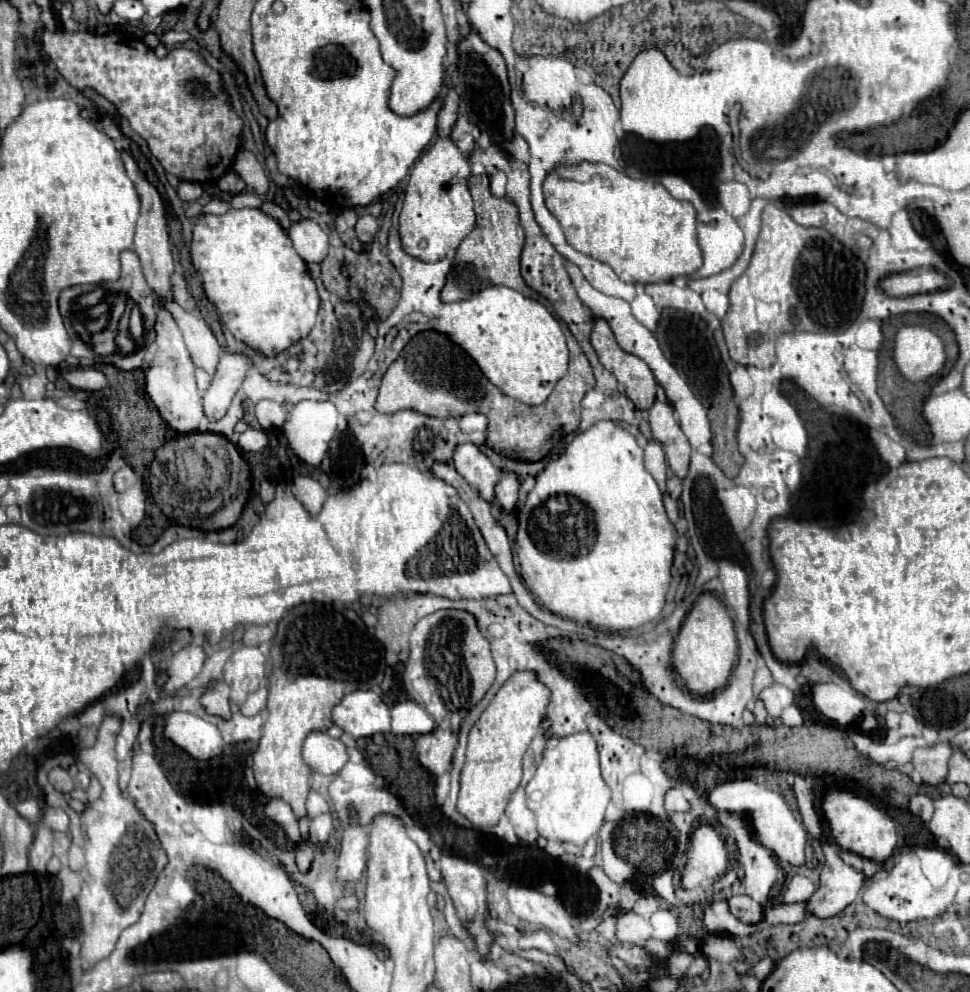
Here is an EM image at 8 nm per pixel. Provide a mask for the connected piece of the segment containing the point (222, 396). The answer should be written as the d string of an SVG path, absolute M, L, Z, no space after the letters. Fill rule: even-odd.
M227 350L221 356L213 382L203 398L205 416L209 420L219 420L227 412L235 392L241 388L245 376L249 374L249 368L251 368L251 358L243 352Z

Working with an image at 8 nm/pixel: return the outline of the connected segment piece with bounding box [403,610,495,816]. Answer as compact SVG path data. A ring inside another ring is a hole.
M437 610L421 618L411 632L409 644L411 652L403 674L405 692L421 708L425 708L439 724L430 733L419 736L415 746L419 750L419 762L427 768L428 773L436 776L435 802L443 815L447 816L441 804L453 804L451 782L459 782L459 771L454 762L465 762L468 735L473 724L467 728L463 746L459 732L469 722L469 710L491 688L495 680L495 662L491 656L489 640L481 634L477 618L467 610Z

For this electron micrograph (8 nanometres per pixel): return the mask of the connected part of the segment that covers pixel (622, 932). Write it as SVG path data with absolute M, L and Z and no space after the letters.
M629 912L617 924L617 938L623 944L645 944L651 938L651 924L635 912Z

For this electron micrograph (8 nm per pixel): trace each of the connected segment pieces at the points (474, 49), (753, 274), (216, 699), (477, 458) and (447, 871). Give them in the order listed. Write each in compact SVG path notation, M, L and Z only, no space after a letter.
M471 30L467 36L459 38L457 44L457 72L459 72L459 84L457 90L461 94L463 106L467 110L469 120L483 132L487 132L499 148L503 148L503 142L513 136L515 120L513 120L513 106L509 102L509 82L507 82L507 66L499 50L493 50L483 38Z
M767 204L749 268L731 284L729 312L721 318L731 360L743 366L771 368L775 340L793 324L799 324L799 330L843 332L859 316L865 296L863 282L863 262L827 230L805 228L793 222L785 210Z
M213 682L211 688L205 690L205 694L201 696L201 704L205 706L205 710L209 714L217 714L221 718L229 718L231 716L229 686L225 682Z
M459 444L453 452L453 464L483 500L495 498L493 488L501 478L501 470L491 464L491 460L479 450L477 444Z
M443 854L441 856L441 874L443 874L443 882L449 890L449 896L453 898L453 904L457 908L457 914L461 916L461 920L465 922L465 926L469 926L471 934L475 936L475 942L477 942L477 948L481 954L487 954L489 952L489 946L491 942L495 940L493 934L489 934L483 926L483 914L487 910L487 902L485 902L485 874L483 874L483 868L477 866L475 862L471 860L465 860L465 858L459 858L459 856L453 856L453 854Z

